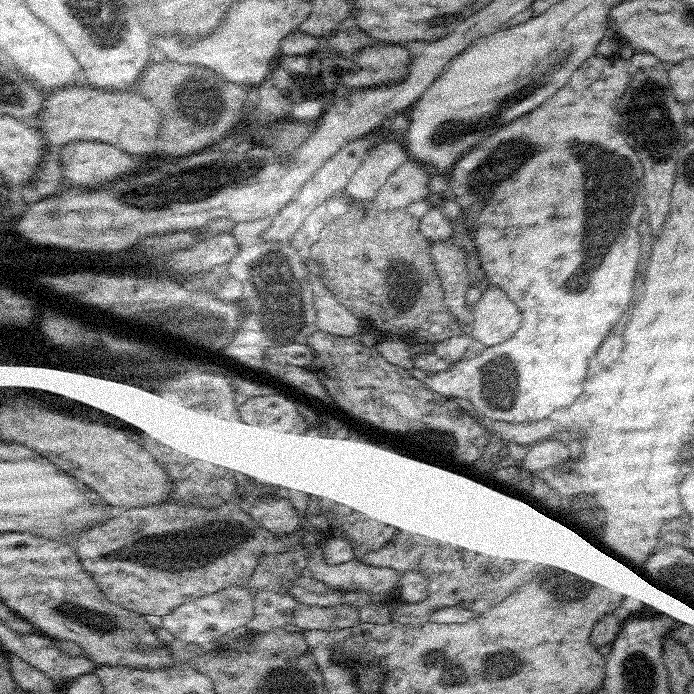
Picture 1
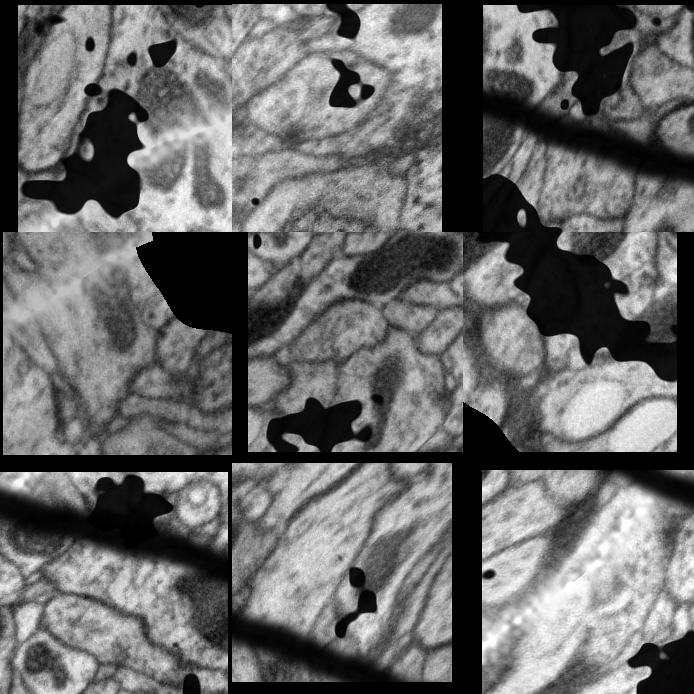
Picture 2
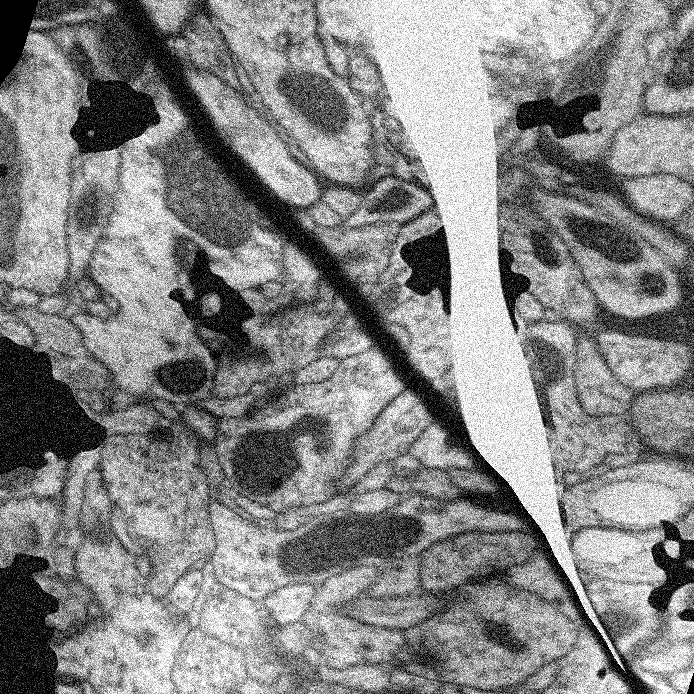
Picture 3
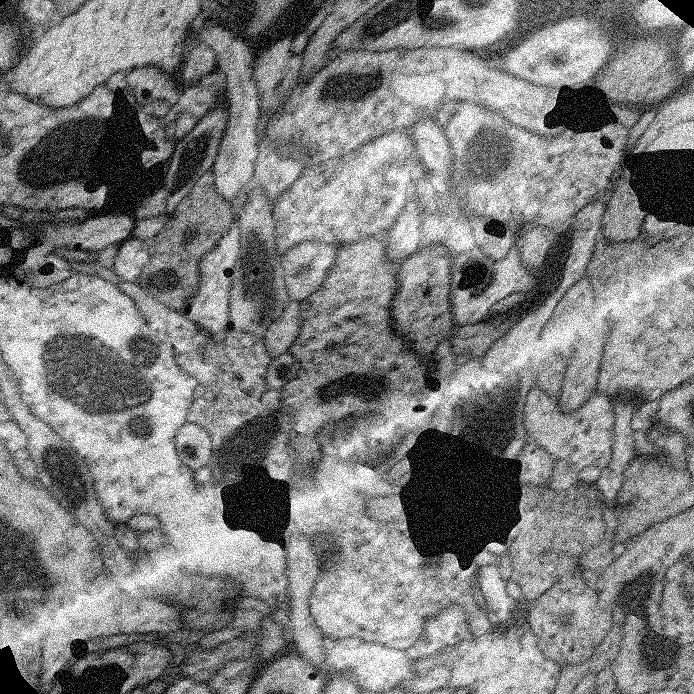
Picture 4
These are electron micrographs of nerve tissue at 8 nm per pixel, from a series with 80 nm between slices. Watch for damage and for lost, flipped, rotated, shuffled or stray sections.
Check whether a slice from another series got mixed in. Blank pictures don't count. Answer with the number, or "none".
none

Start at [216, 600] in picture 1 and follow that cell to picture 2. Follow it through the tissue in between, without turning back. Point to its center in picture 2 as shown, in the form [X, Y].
[458, 422]

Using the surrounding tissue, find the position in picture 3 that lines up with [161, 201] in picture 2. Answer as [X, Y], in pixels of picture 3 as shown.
[243, 252]

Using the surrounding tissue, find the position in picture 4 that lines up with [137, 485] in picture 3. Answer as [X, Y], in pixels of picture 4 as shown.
[371, 606]

